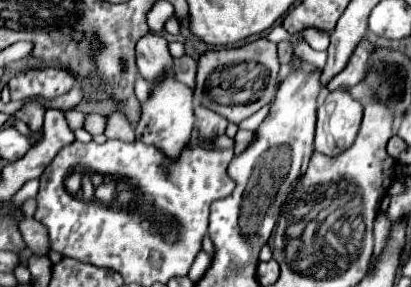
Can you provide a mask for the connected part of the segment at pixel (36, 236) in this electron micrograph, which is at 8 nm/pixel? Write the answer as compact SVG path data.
M26 200L24 202L24 212L28 214L24 222L18 224L22 238L26 242L26 246L32 250L34 256L48 256L50 252L50 244L48 244L48 232L44 226L40 226L40 222L32 220L32 212L34 212L34 200Z

